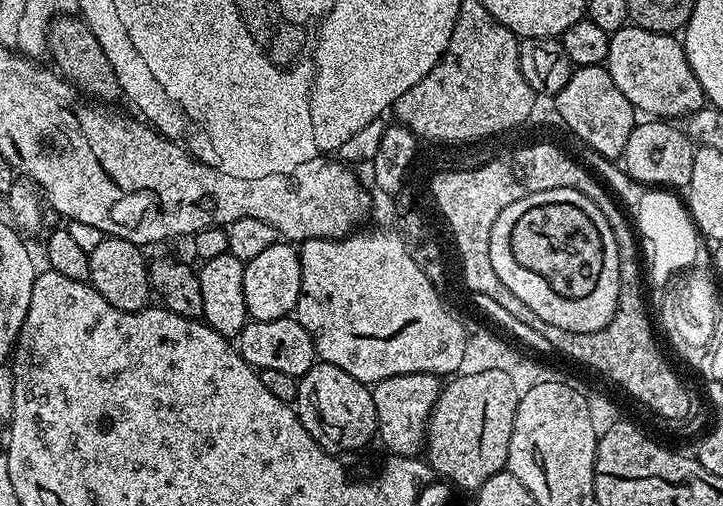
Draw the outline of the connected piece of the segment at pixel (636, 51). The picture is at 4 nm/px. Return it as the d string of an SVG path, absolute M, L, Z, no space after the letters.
M625 26L608 37L606 67L610 78L614 78L614 86L626 94L637 113L652 118L687 118L705 107L702 82L698 82L694 70L690 70L684 45L675 35Z

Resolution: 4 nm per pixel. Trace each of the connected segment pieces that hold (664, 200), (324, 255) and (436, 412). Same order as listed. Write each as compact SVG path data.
M650 188L647 189L638 200L636 206L636 220L634 222L641 236L648 242L652 254L652 262L648 272L649 281L659 288L668 285L669 280L679 271L691 267L697 260L698 242L700 242L699 232L689 215L687 205L676 196L673 191L667 189Z
M357 230L343 240L303 241L298 251L302 286L294 318L312 335L317 357L323 363L338 366L338 370L346 370L350 378L358 378L369 386L398 374L434 374L448 378L458 373L468 340L465 325L445 316L428 281L405 256L399 241Z
M485 370L465 376L453 375L441 387L438 402L428 419L426 459L433 473L457 489L460 487L475 490L484 485L486 478L505 471L510 450L510 434L514 430L517 399L516 383L502 370Z

